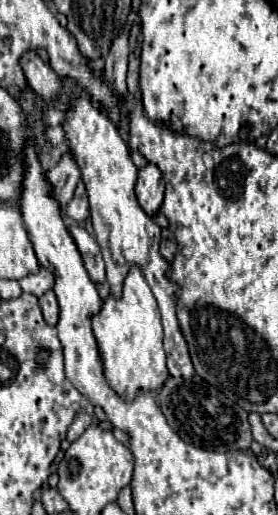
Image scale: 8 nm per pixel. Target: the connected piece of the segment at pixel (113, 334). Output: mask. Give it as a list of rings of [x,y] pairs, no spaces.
[[[137,265],[129,269],[121,297],[109,293],[107,299],[103,299],[99,313],[93,315],[93,333],[99,343],[99,351],[103,355],[105,377],[113,387],[113,391],[119,393],[123,399],[131,401],[139,389],[143,391],[159,389],[167,381],[169,371],[165,367],[163,327],[159,307]]]

